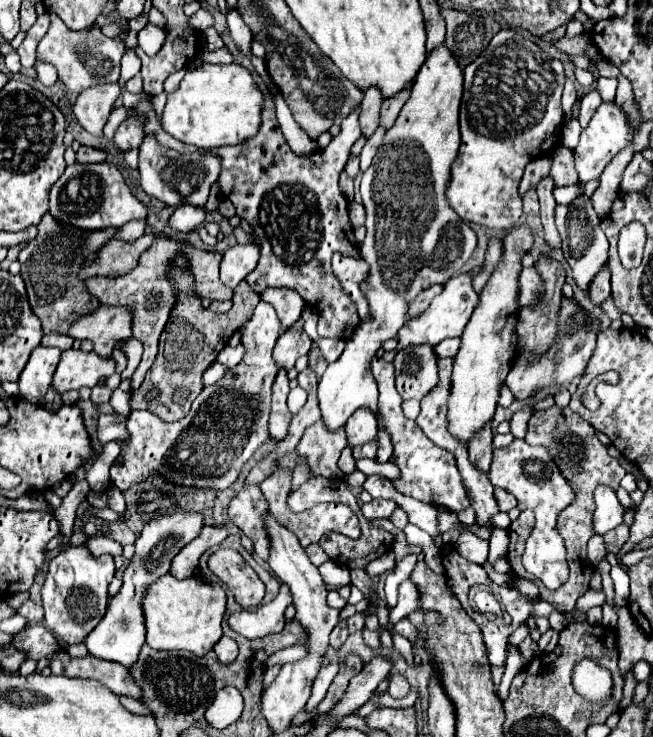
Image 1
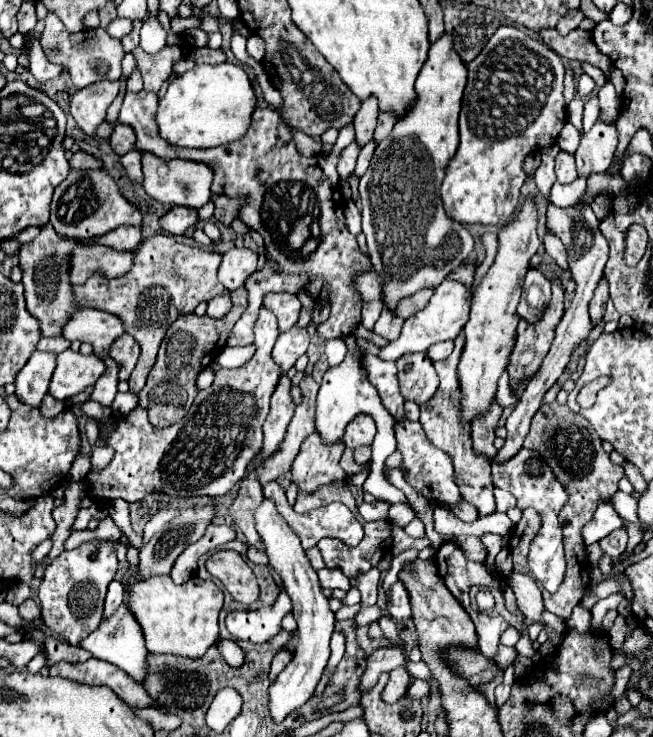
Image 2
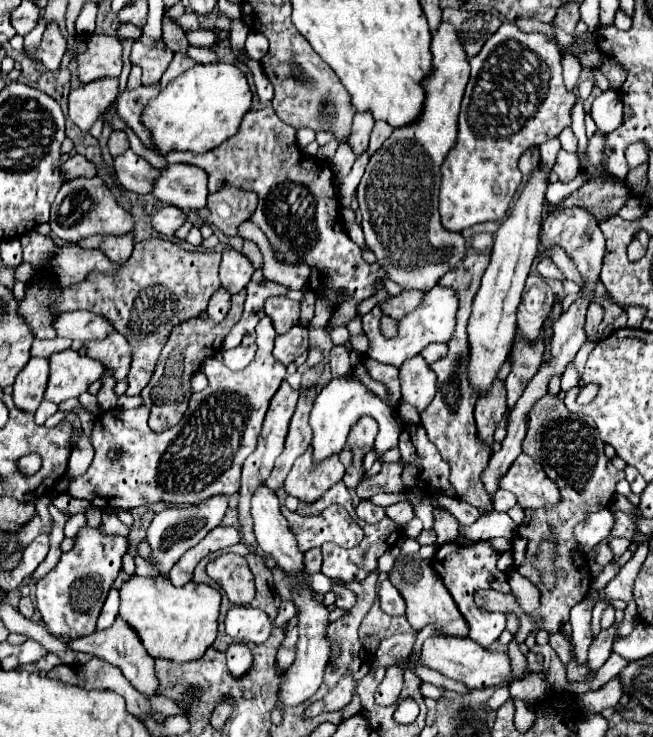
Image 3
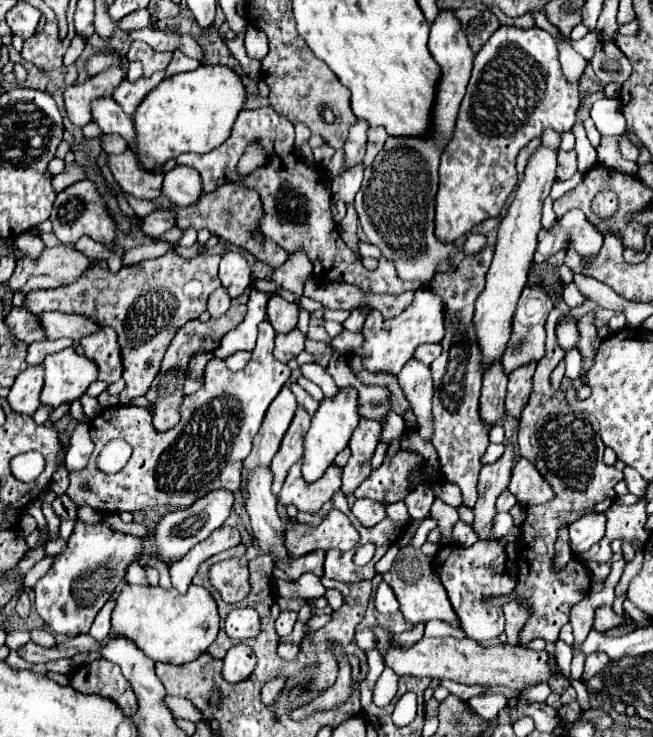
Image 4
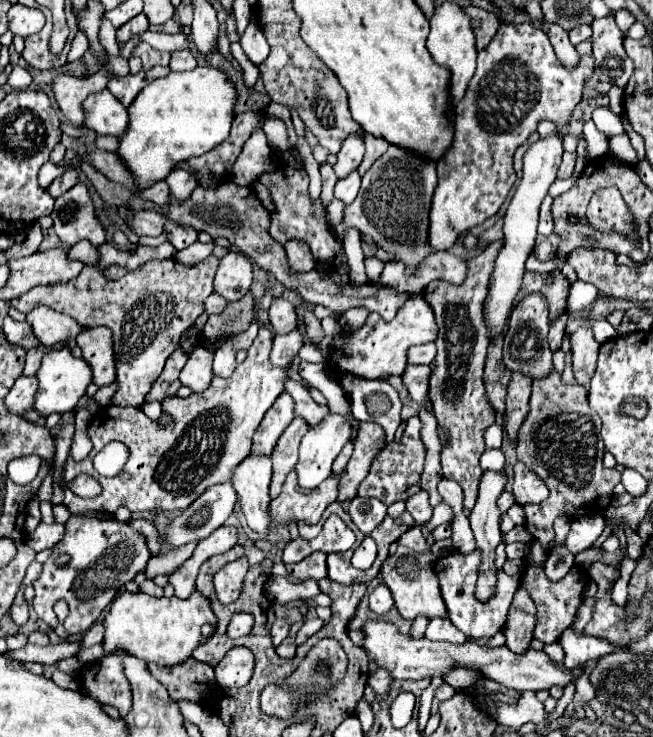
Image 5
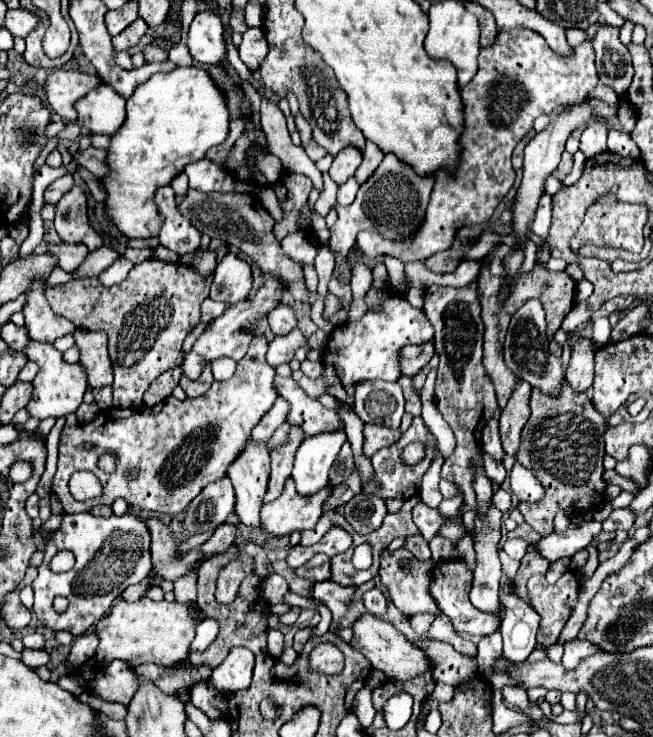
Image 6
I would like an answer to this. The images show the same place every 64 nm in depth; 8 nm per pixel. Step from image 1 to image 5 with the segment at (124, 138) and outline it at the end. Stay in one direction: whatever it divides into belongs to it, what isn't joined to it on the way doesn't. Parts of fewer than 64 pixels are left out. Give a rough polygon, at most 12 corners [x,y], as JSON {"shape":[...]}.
{"shape":[[96,136],[96,146],[106,152],[118,150],[116,136]]}

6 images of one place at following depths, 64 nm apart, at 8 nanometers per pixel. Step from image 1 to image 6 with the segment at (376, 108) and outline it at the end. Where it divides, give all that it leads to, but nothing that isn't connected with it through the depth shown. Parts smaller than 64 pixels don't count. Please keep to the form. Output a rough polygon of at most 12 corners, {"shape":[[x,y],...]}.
{"shape":[[348,146],[334,158],[328,174],[336,184],[354,176],[360,150]]}

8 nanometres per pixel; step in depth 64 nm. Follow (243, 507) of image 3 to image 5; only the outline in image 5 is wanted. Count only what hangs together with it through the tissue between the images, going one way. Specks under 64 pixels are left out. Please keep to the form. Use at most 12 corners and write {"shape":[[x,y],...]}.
{"shape":[[278,396],[252,438],[252,452],[272,454],[294,418],[292,396]]}

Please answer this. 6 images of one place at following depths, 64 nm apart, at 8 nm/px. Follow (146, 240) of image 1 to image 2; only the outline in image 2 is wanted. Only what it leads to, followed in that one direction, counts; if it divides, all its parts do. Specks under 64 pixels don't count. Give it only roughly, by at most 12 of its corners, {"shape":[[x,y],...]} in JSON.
{"shape":[[76,246],[70,284],[92,274],[118,278],[132,268],[134,252]]}

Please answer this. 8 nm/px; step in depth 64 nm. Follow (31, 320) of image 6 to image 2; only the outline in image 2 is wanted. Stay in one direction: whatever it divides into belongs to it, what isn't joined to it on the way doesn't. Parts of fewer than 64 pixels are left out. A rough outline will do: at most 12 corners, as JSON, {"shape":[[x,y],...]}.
{"shape":[[76,310],[62,328],[66,340],[90,342],[104,358],[124,334],[116,316]]}

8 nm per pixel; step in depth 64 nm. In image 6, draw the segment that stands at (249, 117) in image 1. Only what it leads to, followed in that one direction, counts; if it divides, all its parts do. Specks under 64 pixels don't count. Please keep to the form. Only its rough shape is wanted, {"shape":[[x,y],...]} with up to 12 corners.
{"shape":[[194,66],[154,74],[112,134],[104,214],[158,236],[156,190],[224,142],[226,100]]}

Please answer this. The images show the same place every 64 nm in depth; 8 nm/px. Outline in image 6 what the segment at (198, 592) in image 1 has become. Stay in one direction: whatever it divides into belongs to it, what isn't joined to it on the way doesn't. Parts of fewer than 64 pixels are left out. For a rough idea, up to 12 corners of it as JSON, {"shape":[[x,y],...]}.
{"shape":[[116,600],[96,662],[172,666],[196,634],[178,602]]}

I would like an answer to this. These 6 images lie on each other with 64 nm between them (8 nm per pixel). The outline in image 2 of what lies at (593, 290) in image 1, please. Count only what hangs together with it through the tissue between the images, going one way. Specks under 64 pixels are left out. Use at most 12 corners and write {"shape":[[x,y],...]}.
{"shape":[[602,278],[590,300],[590,320],[596,326],[606,310],[608,282]]}

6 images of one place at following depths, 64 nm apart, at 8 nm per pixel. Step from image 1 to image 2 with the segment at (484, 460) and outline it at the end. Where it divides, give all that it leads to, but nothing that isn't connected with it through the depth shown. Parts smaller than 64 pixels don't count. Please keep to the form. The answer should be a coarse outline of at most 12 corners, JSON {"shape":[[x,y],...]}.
{"shape":[[492,400],[488,416],[472,420],[474,450],[488,460],[496,456],[494,428],[502,406]]}

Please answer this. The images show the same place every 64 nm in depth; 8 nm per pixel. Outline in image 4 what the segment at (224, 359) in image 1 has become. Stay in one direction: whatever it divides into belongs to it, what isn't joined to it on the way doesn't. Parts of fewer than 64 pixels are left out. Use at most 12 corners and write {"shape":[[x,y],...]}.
{"shape":[[242,351],[226,359],[232,371],[244,368],[250,360],[252,351]]}

